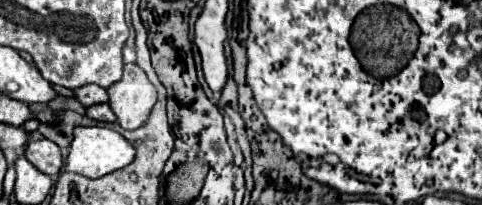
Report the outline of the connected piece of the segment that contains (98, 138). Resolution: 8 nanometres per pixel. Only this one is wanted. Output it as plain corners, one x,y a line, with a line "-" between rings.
75,128
75,138
69,146
69,160
63,170
75,172
87,178
101,178
109,172
121,170
129,166
135,158
135,148
131,142
127,142
119,132
111,128

